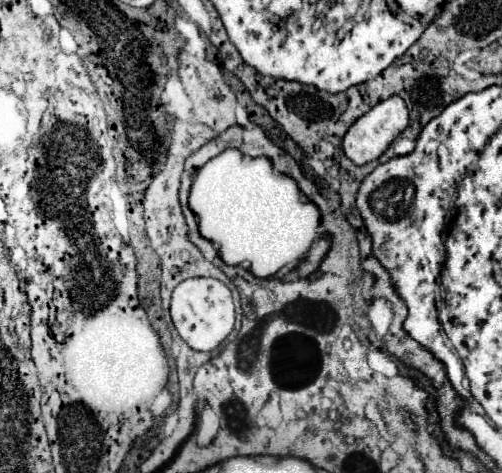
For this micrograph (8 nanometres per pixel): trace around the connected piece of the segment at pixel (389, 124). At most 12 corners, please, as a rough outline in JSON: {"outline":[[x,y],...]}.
{"outline":[[393,95],[359,117],[343,139],[355,165],[377,159],[409,125]]}

